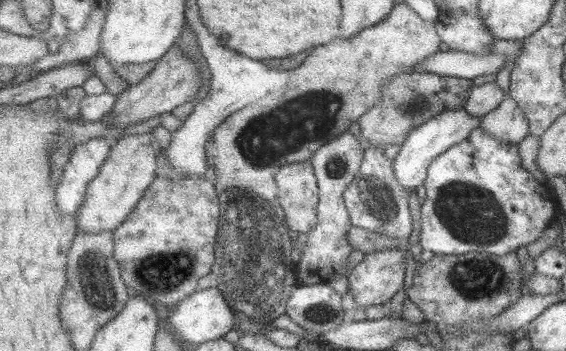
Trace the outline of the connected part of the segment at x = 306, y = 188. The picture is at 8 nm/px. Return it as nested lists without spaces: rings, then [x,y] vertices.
[[[309,161],[283,165],[274,174],[277,180],[277,203],[284,211],[284,223],[291,235],[307,233],[316,222],[316,176]]]

